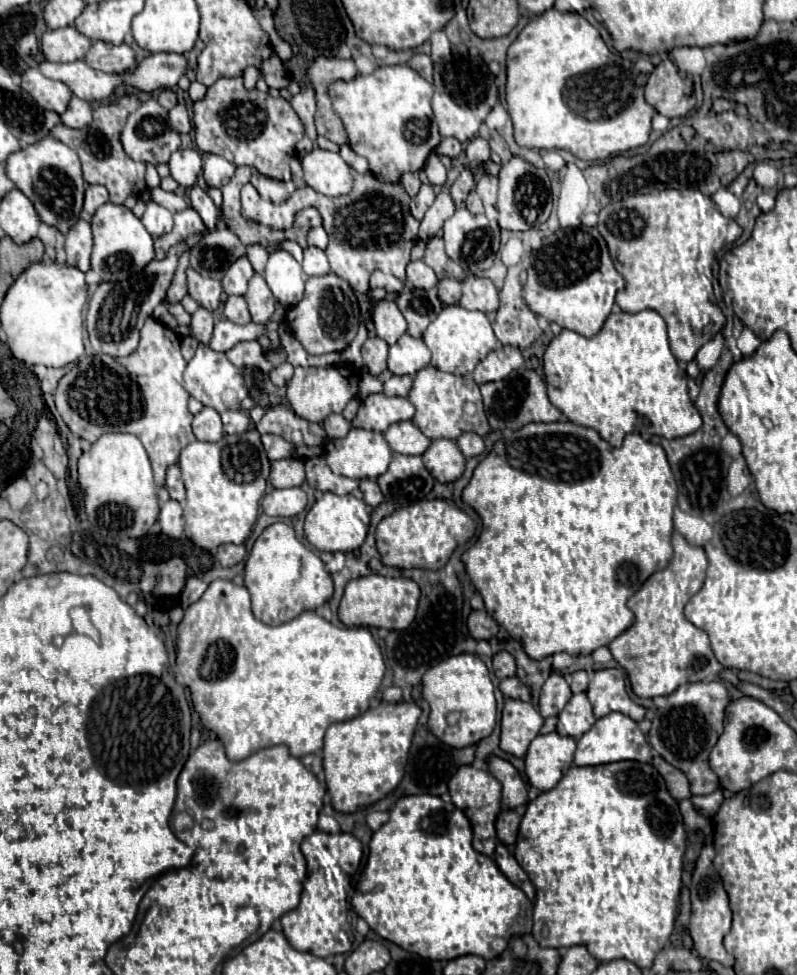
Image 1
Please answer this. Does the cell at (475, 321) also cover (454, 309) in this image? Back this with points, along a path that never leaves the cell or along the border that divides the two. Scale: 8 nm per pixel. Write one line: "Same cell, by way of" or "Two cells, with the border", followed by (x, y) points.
Same cell, by way of (465, 316)

